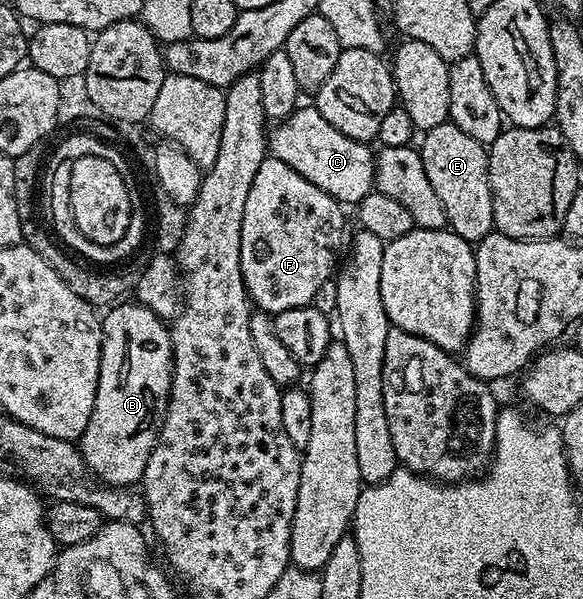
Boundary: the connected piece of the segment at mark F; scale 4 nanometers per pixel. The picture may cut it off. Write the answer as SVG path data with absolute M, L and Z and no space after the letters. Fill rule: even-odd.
M266 156L263 160L263 164L259 164L259 172L255 172L255 180L253 181L251 192L247 196L245 215L243 216L243 228L241 229L241 275L245 281L245 288L249 292L250 299L252 299L260 309L275 316L284 310L308 306L314 301L313 297L320 292L321 285L323 285L329 277L329 281L334 277L335 266L333 270L333 250L340 248L341 237L345 234L345 214L341 210L344 210L342 203L336 202L327 192L323 192L315 184L308 182L302 174L295 172L283 160Z

